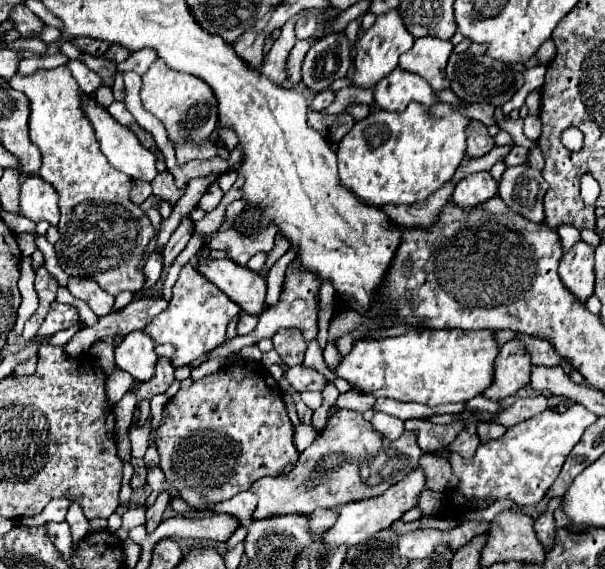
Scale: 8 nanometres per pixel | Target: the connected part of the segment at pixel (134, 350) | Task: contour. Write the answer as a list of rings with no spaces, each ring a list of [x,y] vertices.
[[[132,331],[128,337],[122,337],[122,341],[114,347],[116,365],[122,371],[128,371],[138,381],[148,381],[154,375],[156,367],[156,353],[154,353],[154,341],[144,335],[142,331]]]

